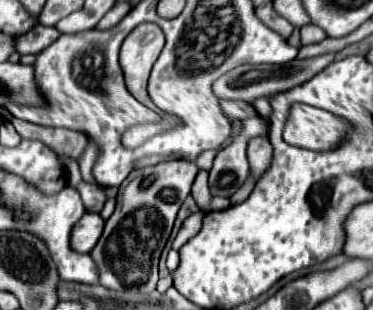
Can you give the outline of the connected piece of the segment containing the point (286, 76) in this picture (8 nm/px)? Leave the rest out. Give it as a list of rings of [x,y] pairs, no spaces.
[[[325,53],[319,57],[311,57],[311,59],[293,59],[285,65],[241,65],[241,67],[235,67],[233,71],[225,73],[223,77],[219,77],[213,85],[213,91],[219,99],[243,99],[243,101],[255,101],[267,93],[289,91],[289,89],[309,81],[317,73],[321,73],[329,63],[335,61],[335,55],[337,53]]]

